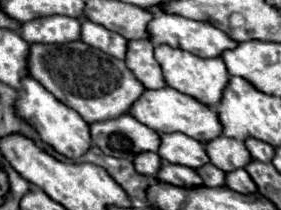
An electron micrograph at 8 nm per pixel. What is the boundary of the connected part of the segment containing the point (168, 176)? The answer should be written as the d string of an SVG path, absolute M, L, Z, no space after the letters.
M170 162L162 164L162 168L158 170L158 180L164 180L164 182L174 184L174 186L184 186L184 188L204 184L202 178L192 168L180 166L180 164L170 164Z

